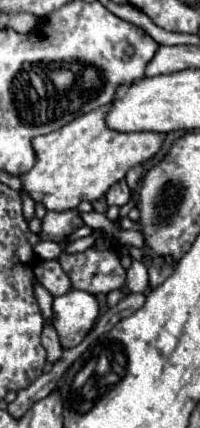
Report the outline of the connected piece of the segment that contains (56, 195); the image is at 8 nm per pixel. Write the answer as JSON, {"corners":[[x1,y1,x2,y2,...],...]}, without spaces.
{"corners":[[101,106,81,118,65,124,63,128,33,138,33,150,37,156,35,166,19,174,21,192,25,192,35,204,43,204,45,210,73,210,81,202,95,202,109,186,123,180,127,170,135,164,143,164,159,152,163,134,157,132,113,132,105,126,105,114,111,106]]}

